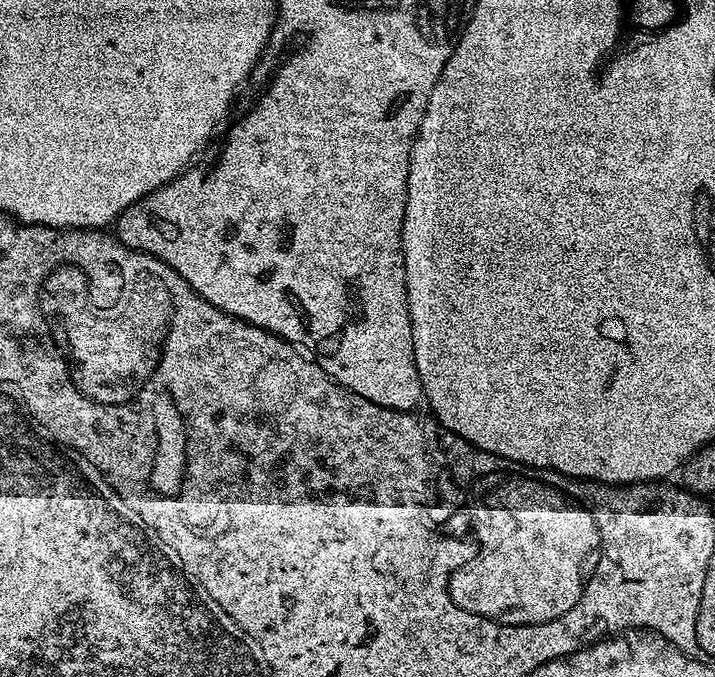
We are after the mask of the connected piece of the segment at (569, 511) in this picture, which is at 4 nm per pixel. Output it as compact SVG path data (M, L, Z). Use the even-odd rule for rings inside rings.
M488 476L488 480L484 480L484 484L480 484L480 488L476 488L476 524L480 524L480 532L484 532L484 540L488 540L488 552L484 552L484 560L480 560L480 564L472 564L472 568L464 568L464 572L460 572L460 576L456 576L456 580L452 580L452 595L456 597L457 604L464 604L464 608L472 608L472 612L484 612L484 618L487 620L491 616L496 616L496 620L504 620L508 624L514 626L526 626L527 624L545 624L551 620L556 620L562 614L566 614L573 606L580 601L582 594L586 590L586 586L593 579L592 575L596 572L596 567L602 564L602 541L600 531L594 522L591 512L579 503L573 502L567 495L556 496L556 492L548 492L548 488L540 488L540 484L528 484L528 480L508 480L508 476Z

